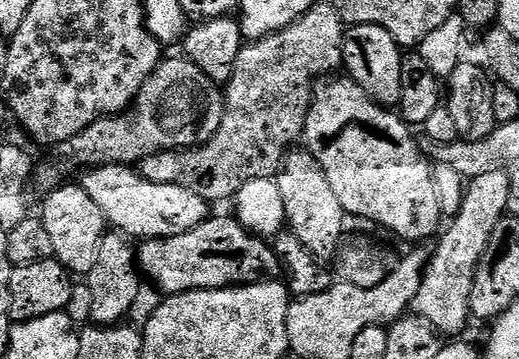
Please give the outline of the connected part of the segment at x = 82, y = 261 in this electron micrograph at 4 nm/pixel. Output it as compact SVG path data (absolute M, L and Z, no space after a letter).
M59 185L48 190L51 192L43 203L41 218L53 241L54 259L61 265L65 265L72 276L86 277L93 269L93 265L97 265L97 249L109 224L101 209L93 202L93 197L85 193L83 186L63 186Z

